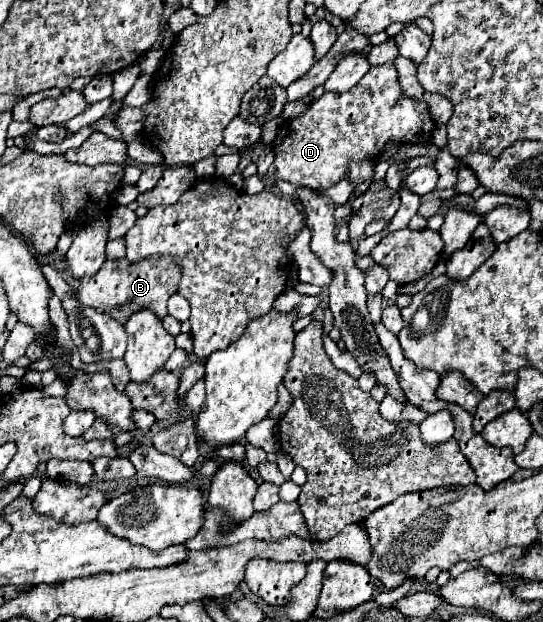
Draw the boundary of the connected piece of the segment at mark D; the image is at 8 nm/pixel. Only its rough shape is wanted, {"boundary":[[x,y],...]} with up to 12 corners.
{"boundary":[[395,64],[283,120],[269,178],[325,190],[351,162],[429,144]]}

